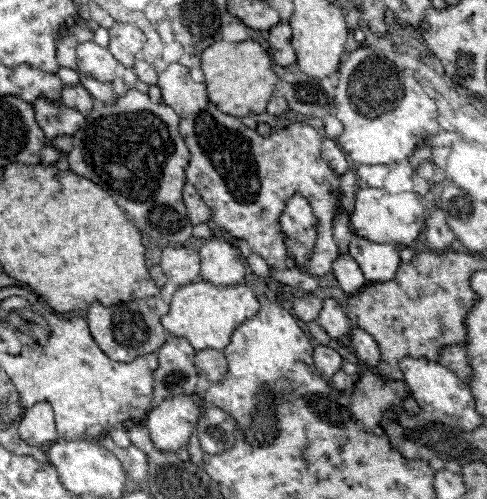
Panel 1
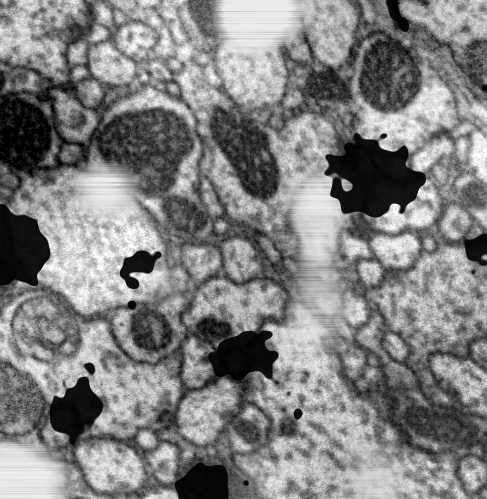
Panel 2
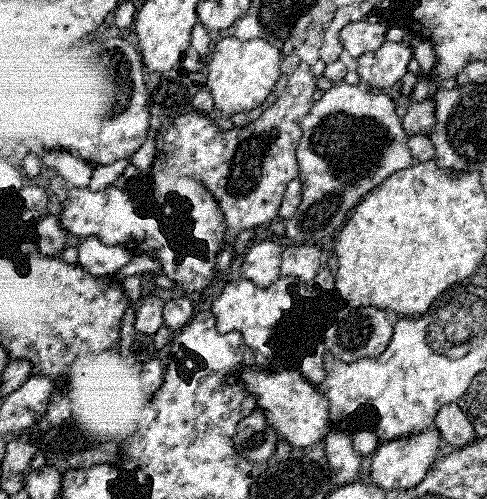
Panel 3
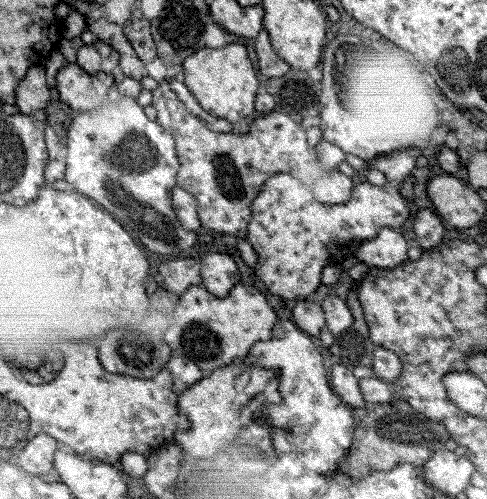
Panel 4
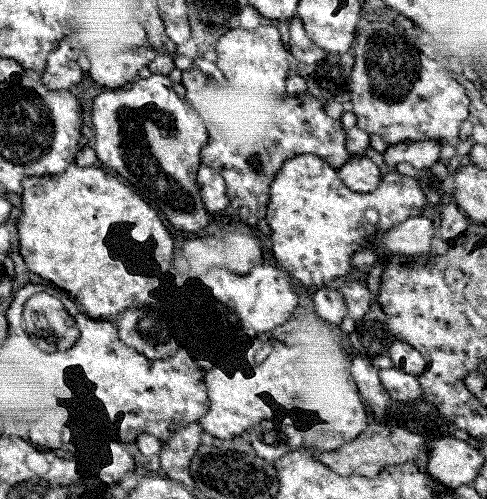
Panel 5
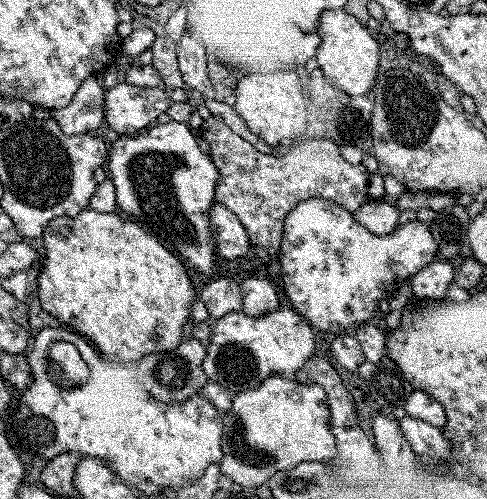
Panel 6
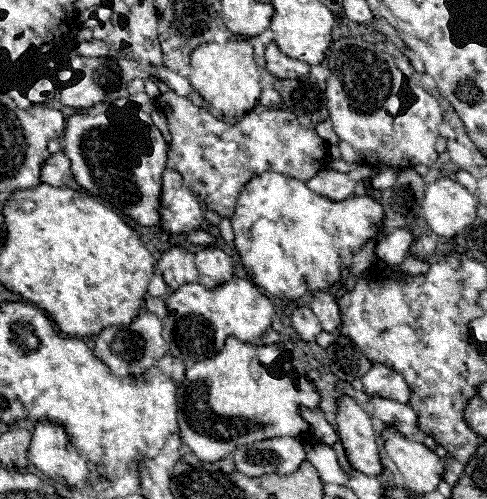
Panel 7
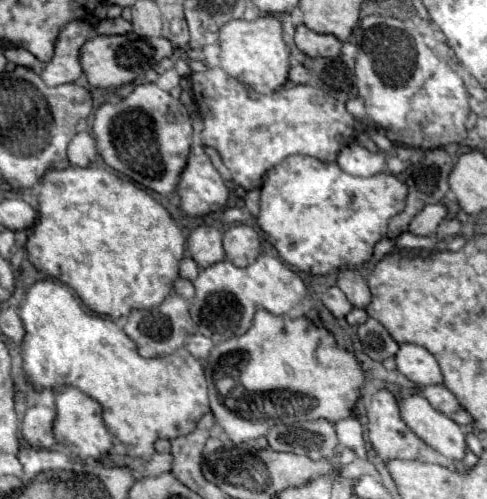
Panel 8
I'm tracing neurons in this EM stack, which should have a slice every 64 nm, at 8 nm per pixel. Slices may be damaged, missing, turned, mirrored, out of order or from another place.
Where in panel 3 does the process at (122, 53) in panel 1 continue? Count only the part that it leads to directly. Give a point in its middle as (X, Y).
(360, 37)

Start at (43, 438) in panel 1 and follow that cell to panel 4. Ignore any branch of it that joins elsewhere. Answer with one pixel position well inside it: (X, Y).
(37, 459)

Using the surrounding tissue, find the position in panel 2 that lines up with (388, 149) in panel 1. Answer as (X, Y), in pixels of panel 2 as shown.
(403, 141)

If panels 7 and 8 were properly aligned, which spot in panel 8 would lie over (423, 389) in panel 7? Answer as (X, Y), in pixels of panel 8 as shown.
(451, 369)

